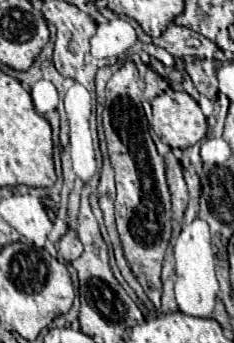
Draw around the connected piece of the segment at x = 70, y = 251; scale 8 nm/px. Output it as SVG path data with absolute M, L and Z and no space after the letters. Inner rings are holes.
M65 234L59 244L57 244L57 254L65 260L65 262L73 262L75 258L79 258L83 252L83 244L79 242L79 238L75 234Z

